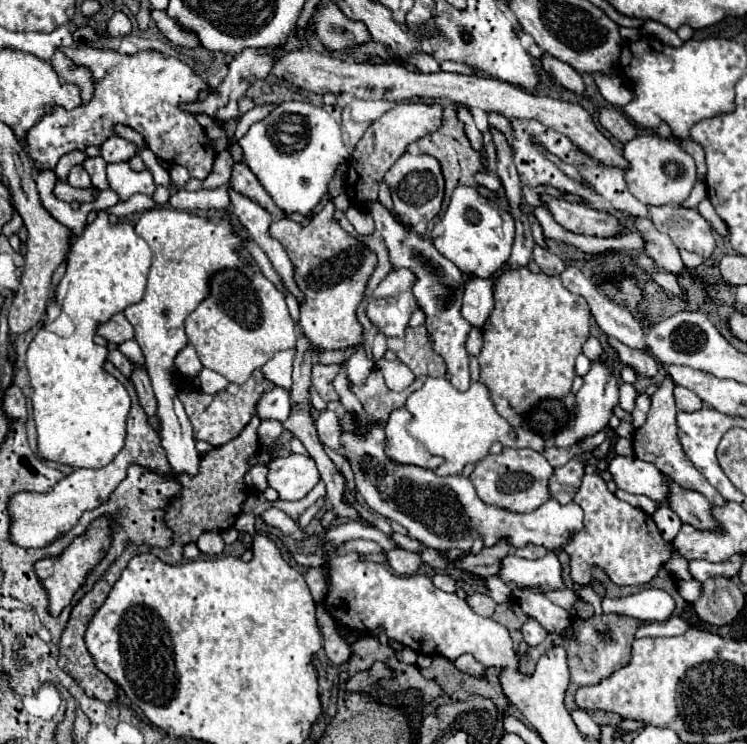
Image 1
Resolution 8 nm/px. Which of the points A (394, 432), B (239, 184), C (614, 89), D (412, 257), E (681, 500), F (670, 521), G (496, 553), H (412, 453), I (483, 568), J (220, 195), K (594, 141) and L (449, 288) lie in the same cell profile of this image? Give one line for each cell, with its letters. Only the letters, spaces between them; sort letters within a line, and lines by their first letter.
A H
B
C
D L
E
F
G I
J
K

